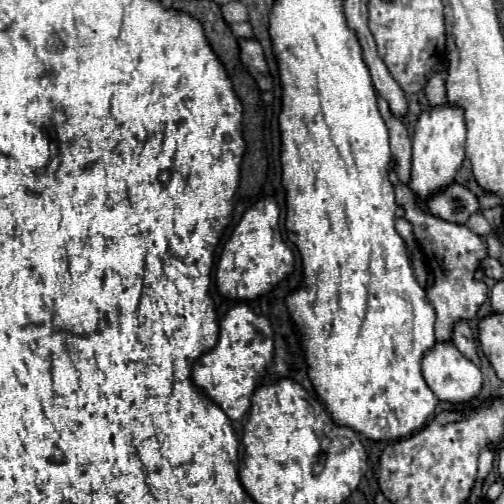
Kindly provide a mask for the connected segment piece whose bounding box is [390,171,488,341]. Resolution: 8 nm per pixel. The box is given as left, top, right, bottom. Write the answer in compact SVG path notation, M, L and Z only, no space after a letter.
M390 171L390 181L394 183L396 191L396 203L404 207L404 217L414 225L414 235L420 243L420 251L424 253L426 261L432 263L432 273L436 277L434 285L428 289L428 301L432 303L436 311L436 339L448 341L452 335L452 325L460 319L472 319L480 305L488 297L488 287L484 281L474 281L474 271L478 267L478 261L486 257L486 241L484 237L472 233L464 225L448 223L436 215L430 215L422 209L420 203L416 203L414 193L408 189L408 185L400 183L396 173Z

